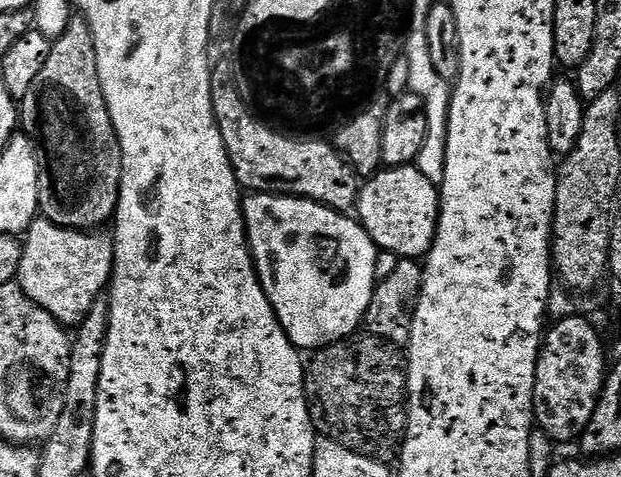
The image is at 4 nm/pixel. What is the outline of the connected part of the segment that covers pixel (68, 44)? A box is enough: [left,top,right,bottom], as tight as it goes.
[21,17,123,232]

